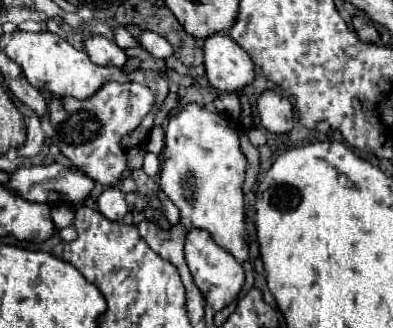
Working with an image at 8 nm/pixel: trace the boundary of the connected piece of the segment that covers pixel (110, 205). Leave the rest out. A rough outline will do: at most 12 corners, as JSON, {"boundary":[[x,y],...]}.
{"boundary":[[107,187],[97,207],[111,221],[129,211],[125,193]]}

